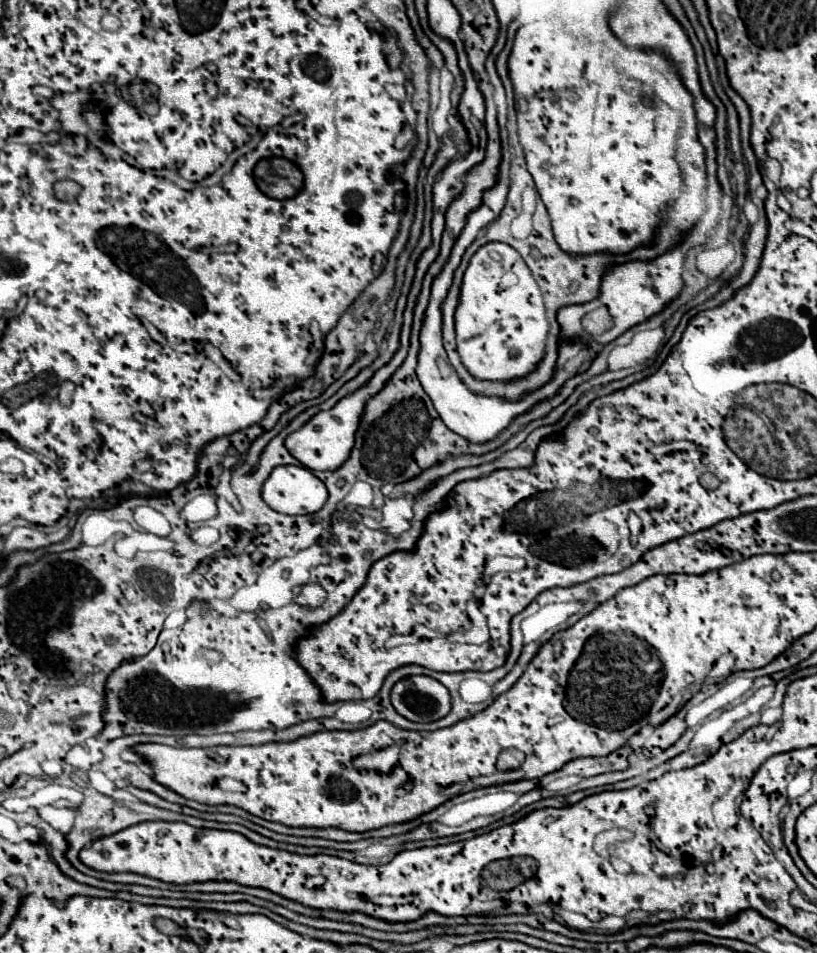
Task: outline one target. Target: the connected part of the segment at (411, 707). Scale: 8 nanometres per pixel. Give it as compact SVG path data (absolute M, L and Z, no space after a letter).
M411 675L395 683L391 703L409 721L429 723L451 711L451 697L445 685L427 675Z

